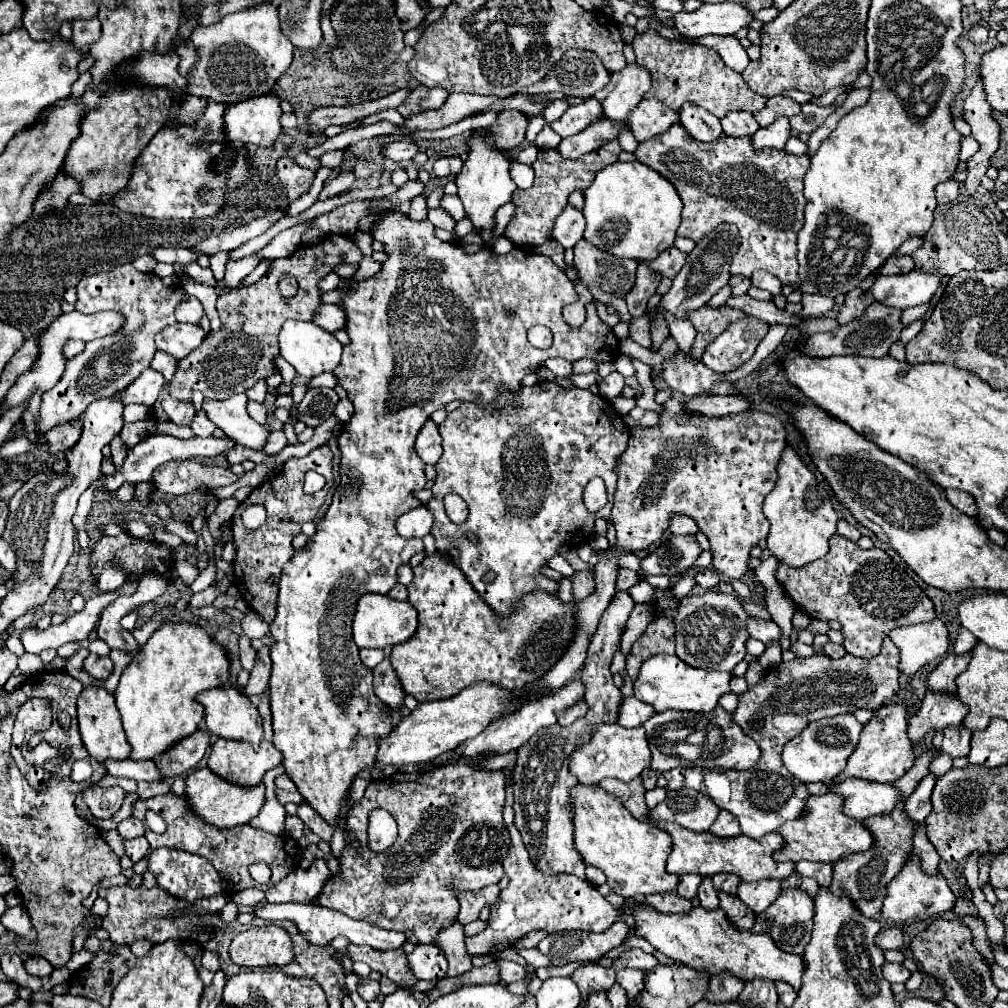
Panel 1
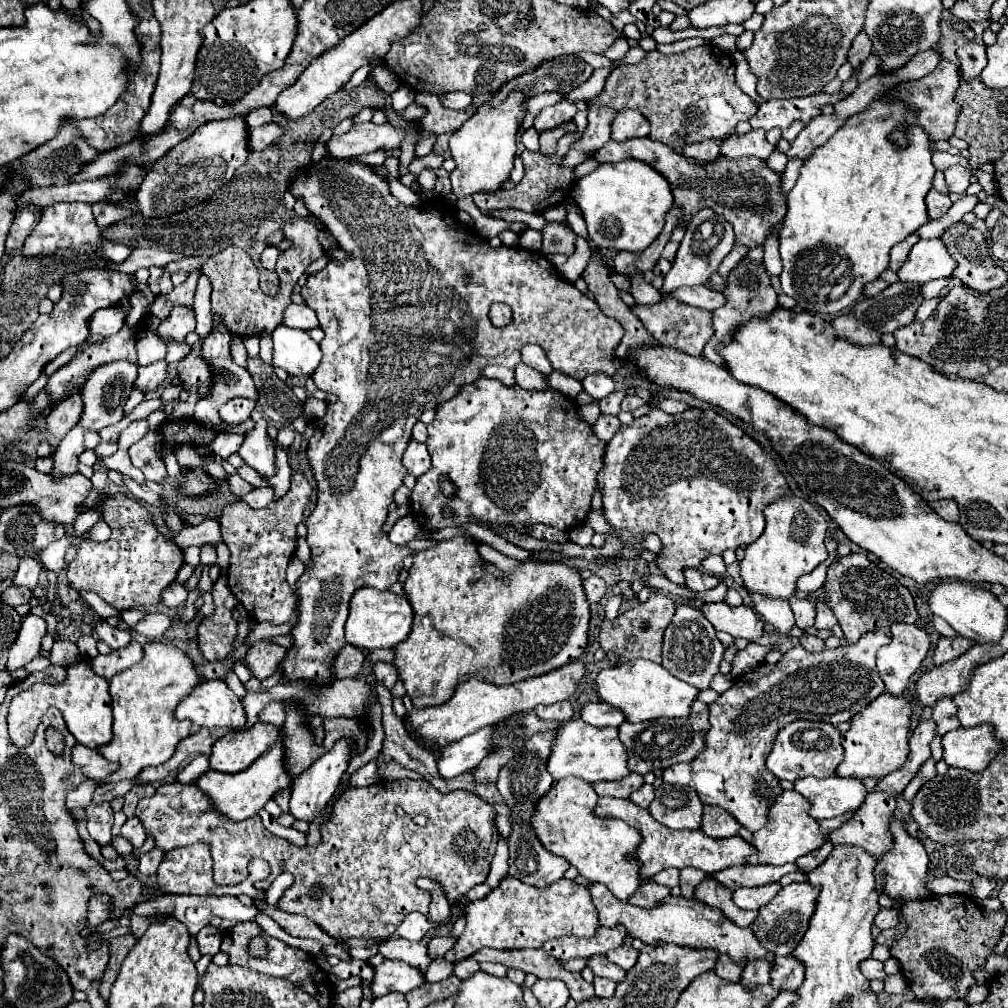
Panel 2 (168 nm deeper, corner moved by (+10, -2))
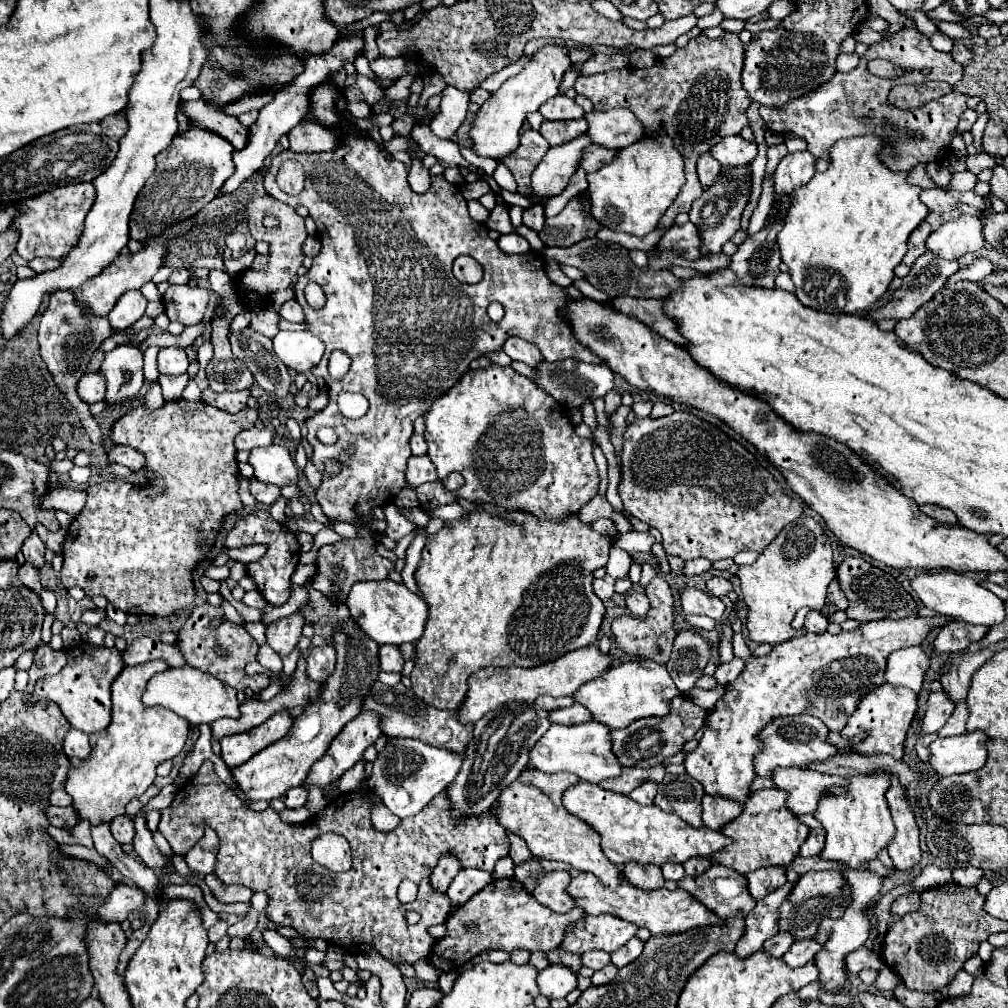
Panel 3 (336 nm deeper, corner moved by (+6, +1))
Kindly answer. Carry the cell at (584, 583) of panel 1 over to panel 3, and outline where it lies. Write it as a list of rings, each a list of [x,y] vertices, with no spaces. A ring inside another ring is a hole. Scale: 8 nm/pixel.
[[[606,574],[604,578],[594,580],[594,592],[596,592],[596,596],[598,596],[600,600],[612,598],[612,594],[614,594],[614,578]]]

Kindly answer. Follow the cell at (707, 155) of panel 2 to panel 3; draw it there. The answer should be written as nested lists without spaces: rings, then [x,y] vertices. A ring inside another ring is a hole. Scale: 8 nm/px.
[[[704,152],[700,156],[700,160],[698,160],[698,178],[700,178],[700,184],[704,188],[708,188],[708,186],[714,184],[714,180],[720,174],[720,170],[722,170],[722,164],[718,160],[714,160],[710,152]]]

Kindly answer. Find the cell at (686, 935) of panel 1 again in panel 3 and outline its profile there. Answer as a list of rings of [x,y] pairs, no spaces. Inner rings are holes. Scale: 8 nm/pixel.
[[[580,874],[578,878],[572,878],[570,886],[568,886],[568,894],[592,916],[600,916],[600,914],[612,914],[612,916],[620,916],[632,924],[636,924],[638,928],[646,928],[650,930],[650,934],[680,934],[692,928],[702,928],[702,926],[722,926],[722,918],[716,916],[712,910],[708,910],[702,902],[698,902],[692,894],[688,894],[686,890],[656,890],[656,892],[640,892],[634,890],[634,886],[630,886],[628,882],[624,882],[618,890],[608,890],[594,874]]]

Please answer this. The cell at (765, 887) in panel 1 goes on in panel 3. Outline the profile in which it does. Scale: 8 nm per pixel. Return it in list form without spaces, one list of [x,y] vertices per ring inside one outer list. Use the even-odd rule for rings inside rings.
[[[770,866],[770,868],[762,868],[746,874],[746,880],[748,880],[748,892],[758,902],[764,896],[768,896],[772,890],[778,890],[780,886],[784,886],[786,874],[784,874],[784,868]]]

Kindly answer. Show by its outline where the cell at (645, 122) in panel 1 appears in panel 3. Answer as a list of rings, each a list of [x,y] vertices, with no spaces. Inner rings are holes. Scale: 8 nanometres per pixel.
[[[616,108],[608,112],[594,110],[586,116],[586,120],[592,140],[606,148],[624,148],[644,136],[642,122],[638,122],[638,118],[626,108]]]

